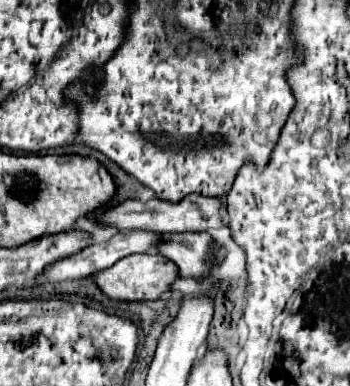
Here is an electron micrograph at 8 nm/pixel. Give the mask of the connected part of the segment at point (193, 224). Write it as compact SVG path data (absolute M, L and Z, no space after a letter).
M186 196L186 200L180 202L168 202L168 200L126 200L106 214L100 216L100 222L106 226L112 226L116 230L150 230L158 234L174 234L174 232L208 232L224 226L222 212L224 200L222 198L210 198L210 196Z

